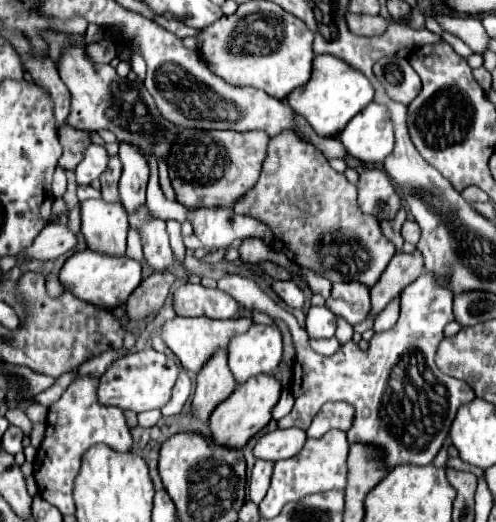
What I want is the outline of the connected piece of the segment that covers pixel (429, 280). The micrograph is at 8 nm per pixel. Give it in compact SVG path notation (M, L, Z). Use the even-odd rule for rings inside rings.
M423 272L409 288L403 290L403 294L401 294L401 314L399 314L397 324L389 332L375 333L369 341L369 350L365 350L365 352L351 340L345 346L341 346L333 356L315 354L309 348L307 332L297 324L295 316L289 314L287 310L279 308L259 288L259 284L255 280L251 280L247 276L225 274L217 282L217 288L231 294L247 310L257 308L261 312L267 312L271 318L281 318L291 330L295 350L297 350L297 358L295 358L295 366L293 366L293 384L291 384L291 392L295 396L295 406L285 418L281 418L277 422L279 428L295 426L295 428L307 430L311 420L317 416L317 412L321 410L323 404L327 404L327 402L347 402L355 408L355 420L353 420L353 426L347 432L349 442L351 444L353 442L371 442L371 444L383 446L385 456L387 456L387 464L391 464L391 468L393 468L393 466L399 466L399 464L421 464L423 466L423 464L433 462L439 448L443 446L443 440L447 438L447 434L451 430L451 424L457 416L457 410L463 404L469 404L475 398L475 392L467 382L443 374L435 366L435 360L433 360L439 342L445 338L443 328L449 322L453 322L453 312L451 312L453 292L451 292L451 286L449 286L449 278L451 278L451 274L441 274L439 276L439 274Z

